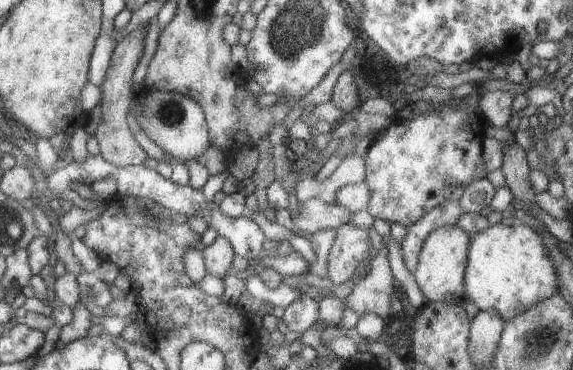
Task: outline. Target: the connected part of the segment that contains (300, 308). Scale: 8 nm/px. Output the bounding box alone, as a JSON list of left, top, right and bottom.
[283,293,319,333]

